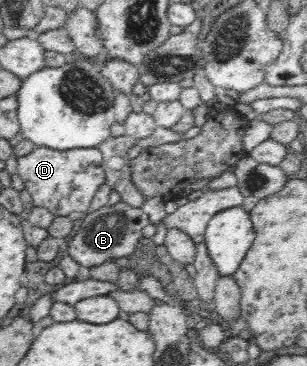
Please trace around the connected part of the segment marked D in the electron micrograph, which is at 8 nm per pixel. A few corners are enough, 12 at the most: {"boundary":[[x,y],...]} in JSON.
{"boundary":[[36,147],[17,174],[54,217],[88,214],[106,183],[98,147]]}

